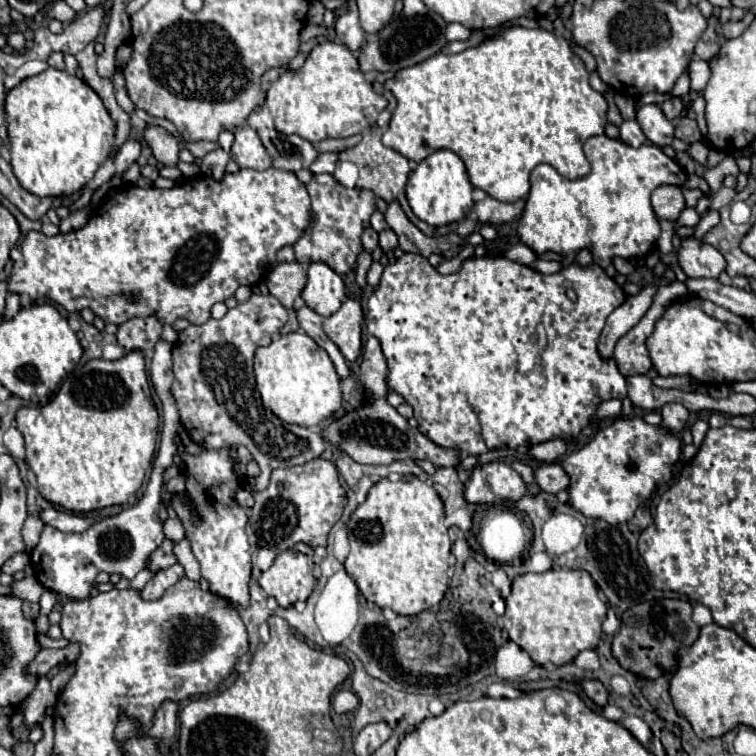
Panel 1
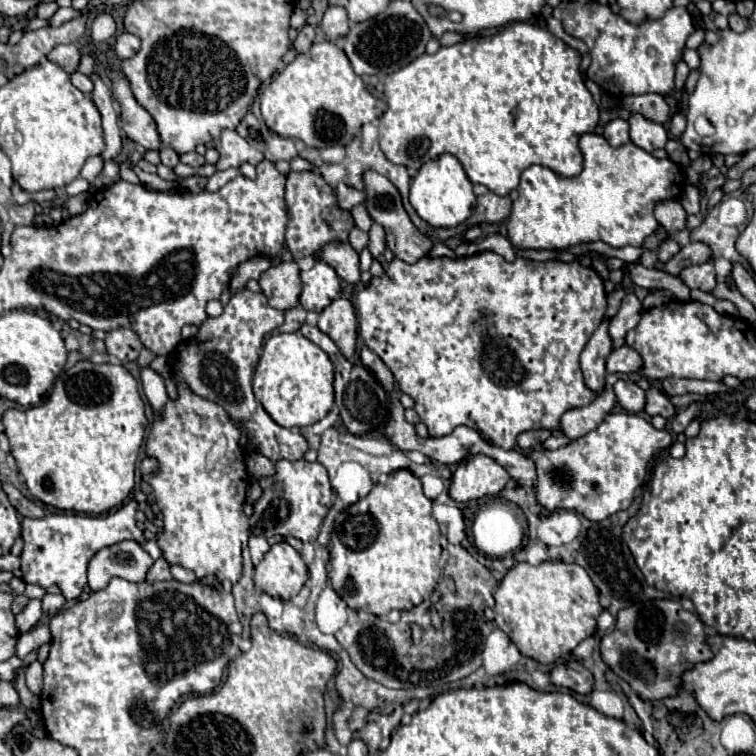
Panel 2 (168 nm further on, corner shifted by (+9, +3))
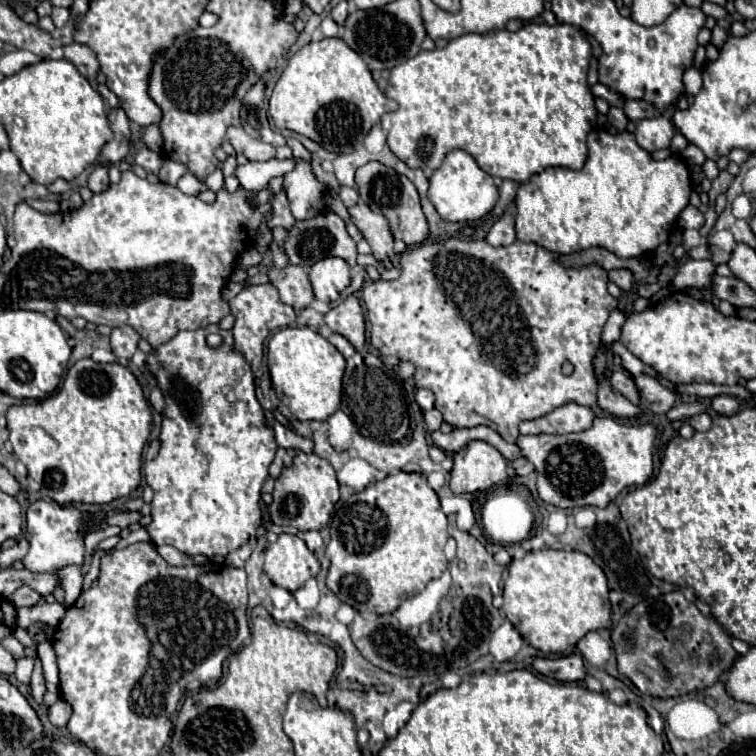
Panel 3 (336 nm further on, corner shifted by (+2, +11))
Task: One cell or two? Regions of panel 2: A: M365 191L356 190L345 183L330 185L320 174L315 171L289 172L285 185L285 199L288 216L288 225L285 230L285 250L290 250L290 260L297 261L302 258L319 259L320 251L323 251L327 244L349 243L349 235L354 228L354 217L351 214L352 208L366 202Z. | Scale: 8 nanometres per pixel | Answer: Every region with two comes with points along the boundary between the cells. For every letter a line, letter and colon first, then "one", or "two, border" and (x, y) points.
A: two, border (333, 185), (333, 189), (337, 194), (337, 202), (350, 211)

